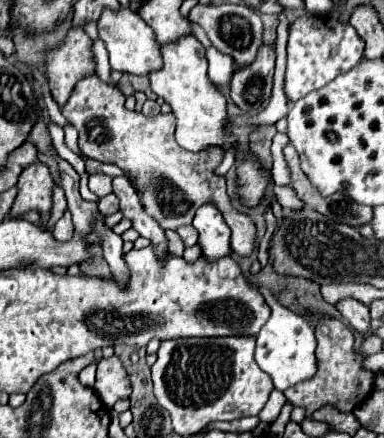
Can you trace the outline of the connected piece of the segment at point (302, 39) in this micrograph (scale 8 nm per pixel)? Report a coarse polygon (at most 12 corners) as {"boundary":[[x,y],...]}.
{"boundary":[[333,16],[289,30],[285,94],[323,88],[363,58],[363,40]]}

